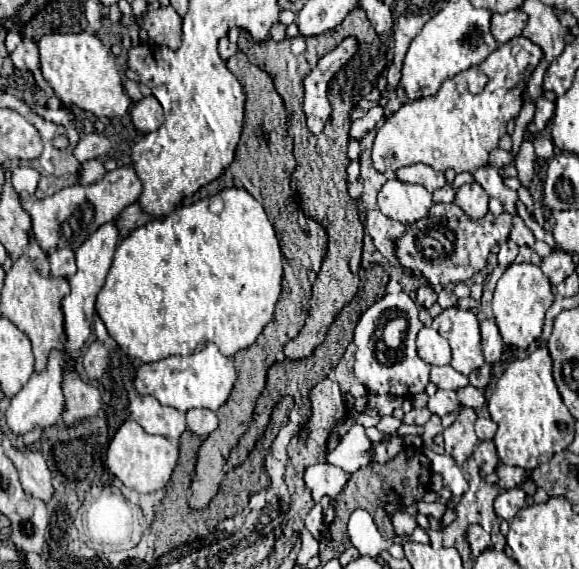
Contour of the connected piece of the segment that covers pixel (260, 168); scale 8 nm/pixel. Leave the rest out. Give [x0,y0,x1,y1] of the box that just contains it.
[189,51,327,509]

